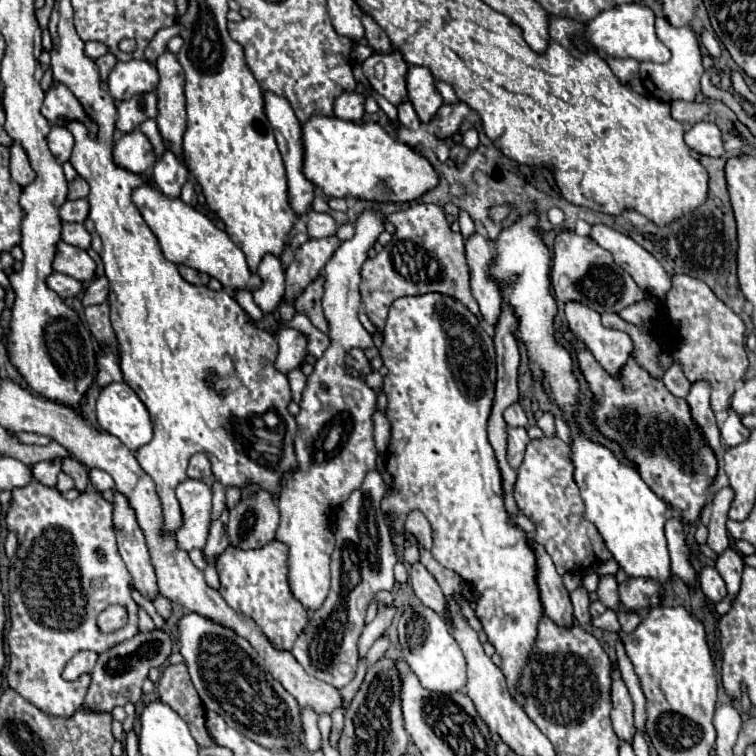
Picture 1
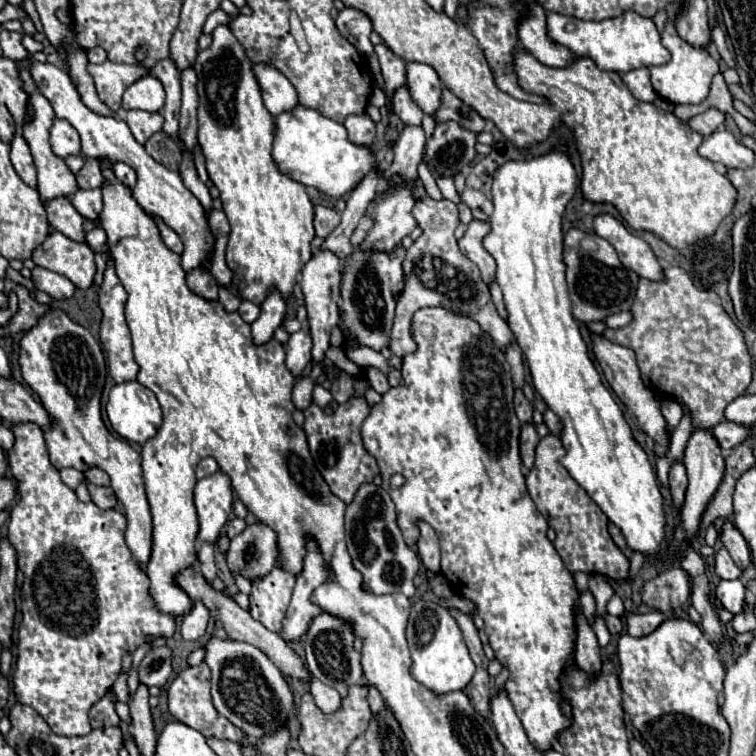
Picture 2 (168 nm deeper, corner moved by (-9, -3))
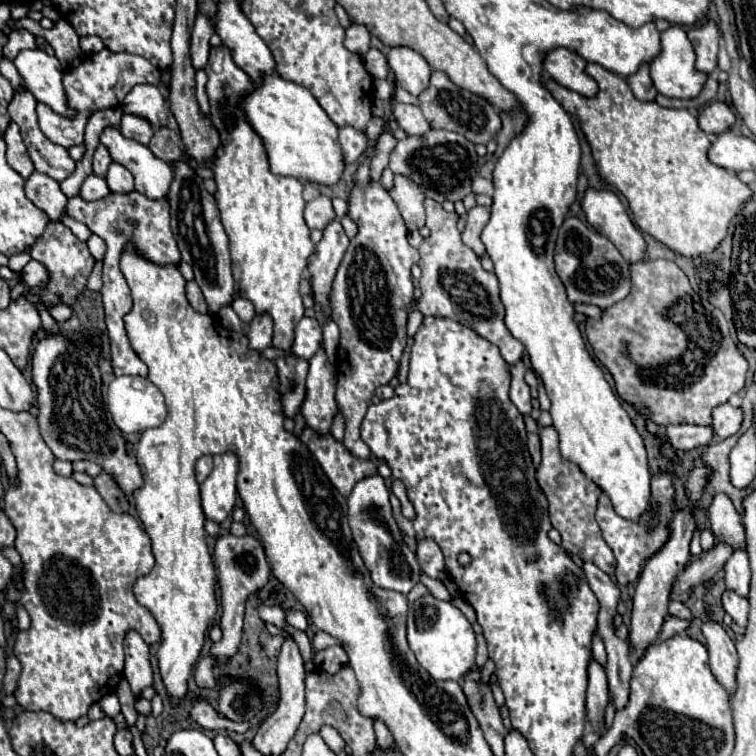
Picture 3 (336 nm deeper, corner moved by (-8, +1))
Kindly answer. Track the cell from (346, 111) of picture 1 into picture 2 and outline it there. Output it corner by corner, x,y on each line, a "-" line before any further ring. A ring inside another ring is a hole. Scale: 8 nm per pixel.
349,115
343,125
353,145
361,145
361,147
371,145
375,137
375,123
369,119
369,115

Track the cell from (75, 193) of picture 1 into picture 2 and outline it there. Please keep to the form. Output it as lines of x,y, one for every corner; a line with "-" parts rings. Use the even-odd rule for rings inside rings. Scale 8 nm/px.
87,159
83,169
75,175
77,179
77,185
81,189
95,189
95,187
101,187
103,185
103,173
101,173
101,163
99,159

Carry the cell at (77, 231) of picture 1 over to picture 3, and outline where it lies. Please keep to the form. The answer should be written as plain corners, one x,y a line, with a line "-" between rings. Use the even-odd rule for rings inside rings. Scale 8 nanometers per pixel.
34,171
26,179
26,195
38,209
42,209
50,217
50,221
60,221
66,213
68,197
62,193
58,181
50,179
48,175

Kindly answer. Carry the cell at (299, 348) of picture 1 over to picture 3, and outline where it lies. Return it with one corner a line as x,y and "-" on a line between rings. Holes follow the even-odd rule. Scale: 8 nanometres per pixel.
304,317
294,329
294,343
290,353
300,359
310,359
322,343
322,327
316,319

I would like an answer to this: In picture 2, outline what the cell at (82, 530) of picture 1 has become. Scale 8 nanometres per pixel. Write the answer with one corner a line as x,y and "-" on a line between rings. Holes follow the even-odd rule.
15,423
11,427
13,435
15,435
15,445
7,451
7,459
9,459
9,469
11,475
17,481
17,503
11,507
11,515
9,515
9,541
13,543
13,547
17,549
19,555
19,569
25,575
25,583
21,587
21,613
23,613
23,621
19,627
19,643
17,643
17,667
13,673
13,691
17,695
17,701
23,705
33,707
53,729
53,733
57,735
87,735
91,731
87,713
91,709
93,703
97,703
101,697
105,697
111,691
111,685
115,683
119,671
121,671
121,659
125,653
133,653
139,645
145,643
145,639
151,637
165,637
169,639
175,631
175,619
171,615
163,615
155,609
153,599
149,597
149,577
141,571
141,567
137,565
137,561
133,559
131,549
125,543
125,527
127,527
127,519
123,513
119,513
117,509
109,509
103,511
99,509
95,503
83,503
77,499
75,491
69,489
61,477
59,471
51,465
49,461
49,453
45,447
45,439
43,439
43,429
37,427
37,423

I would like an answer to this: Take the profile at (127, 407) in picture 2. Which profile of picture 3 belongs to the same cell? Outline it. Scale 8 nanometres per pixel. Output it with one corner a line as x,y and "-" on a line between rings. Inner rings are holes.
116,377
108,387
108,411
122,433
142,433
166,419
164,395
146,377

